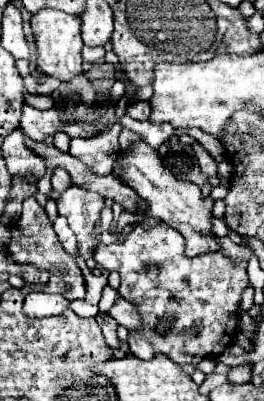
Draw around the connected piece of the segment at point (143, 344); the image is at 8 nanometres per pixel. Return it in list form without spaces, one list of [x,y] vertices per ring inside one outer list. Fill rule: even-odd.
[[[160,222],[156,226],[144,228],[136,226],[124,242],[114,242],[110,246],[100,244],[94,252],[94,260],[108,270],[116,270],[120,274],[122,286],[118,288],[120,296],[136,306],[136,310],[142,316],[142,328],[130,330],[128,346],[130,352],[136,358],[152,360],[154,354],[166,354],[176,364],[192,364],[196,366],[202,358],[216,358],[224,352],[224,348],[232,342],[236,330],[238,330],[238,316],[240,316],[240,294],[248,286],[248,274],[246,274],[246,262],[236,264],[230,256],[222,252],[204,254],[198,258],[186,258],[184,256],[184,238],[180,232],[170,228],[168,224]],[[168,318],[170,328],[158,330],[160,322]]]

